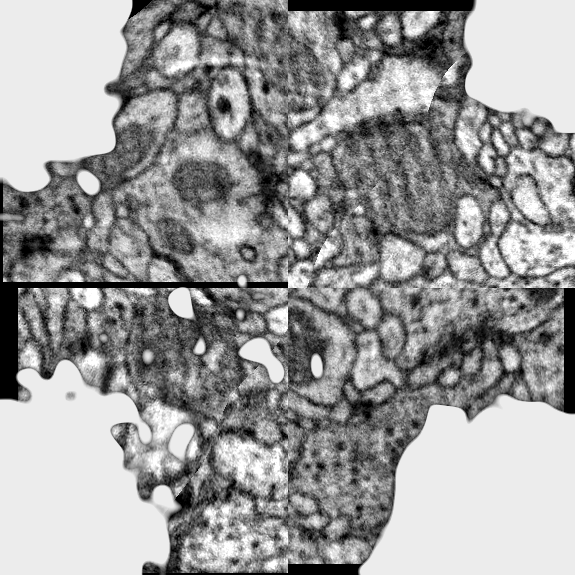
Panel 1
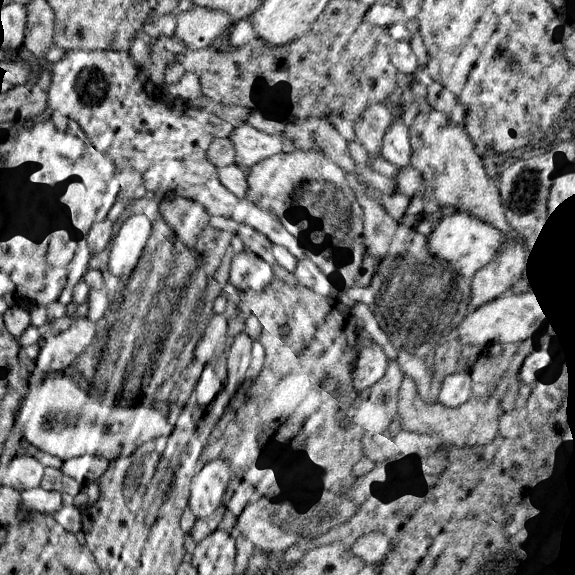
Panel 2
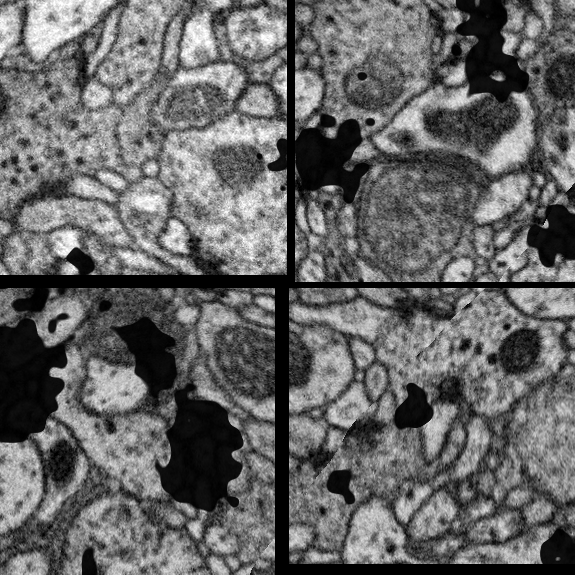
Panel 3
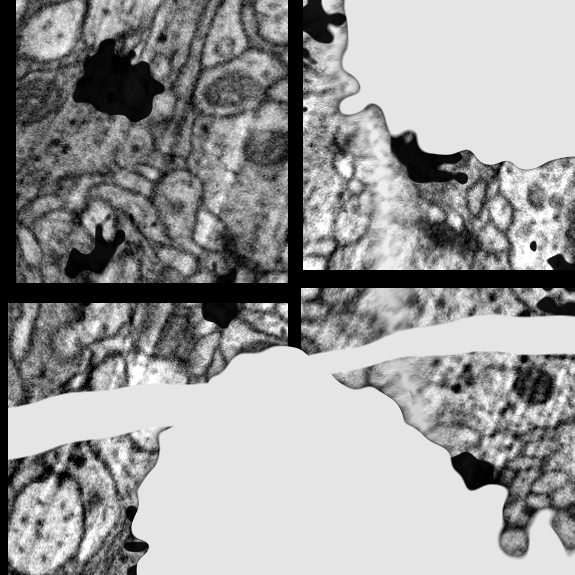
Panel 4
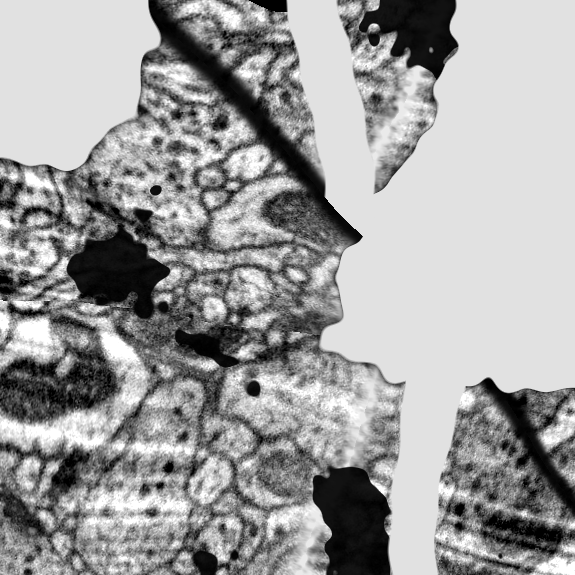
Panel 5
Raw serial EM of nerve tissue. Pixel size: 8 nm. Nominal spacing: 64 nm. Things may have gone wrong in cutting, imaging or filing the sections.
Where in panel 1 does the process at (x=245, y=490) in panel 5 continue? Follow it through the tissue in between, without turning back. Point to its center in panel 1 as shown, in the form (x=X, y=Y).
(x=138, y=134)

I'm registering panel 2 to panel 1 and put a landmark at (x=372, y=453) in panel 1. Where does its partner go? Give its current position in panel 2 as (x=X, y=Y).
(x=305, y=74)

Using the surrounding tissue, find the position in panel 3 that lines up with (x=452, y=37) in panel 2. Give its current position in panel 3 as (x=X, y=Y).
(x=177, y=573)

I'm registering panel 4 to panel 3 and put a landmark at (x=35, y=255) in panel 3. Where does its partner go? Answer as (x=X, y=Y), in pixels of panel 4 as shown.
(x=64, y=233)

